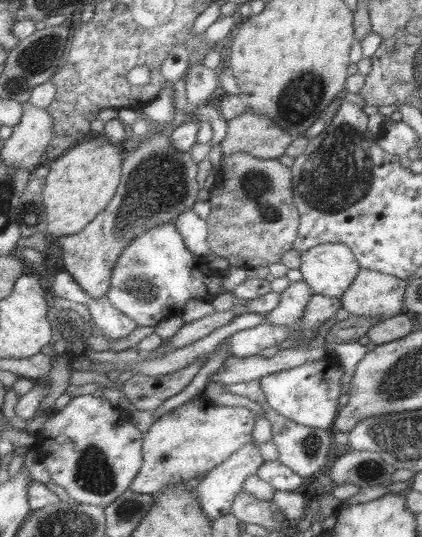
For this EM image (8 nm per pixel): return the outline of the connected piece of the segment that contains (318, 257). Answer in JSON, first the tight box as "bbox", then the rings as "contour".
{"bbox":[299,243,360,297],"contour":[[[323,243],[300,254],[299,272],[315,294],[340,297],[356,278],[360,266],[341,243]]]}

